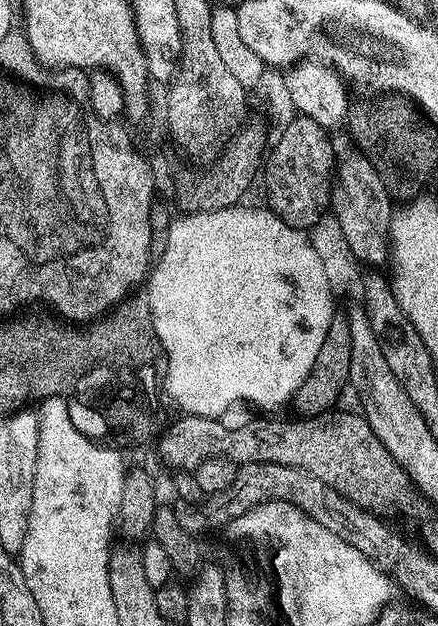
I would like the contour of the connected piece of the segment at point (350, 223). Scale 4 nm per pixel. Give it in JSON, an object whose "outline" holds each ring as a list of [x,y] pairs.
{"outline":[[[353,154],[337,161],[336,183],[330,193],[330,208],[339,219],[348,242],[358,259],[366,266],[382,266],[390,260],[390,218],[392,197],[384,186],[380,174],[366,156]]]}

